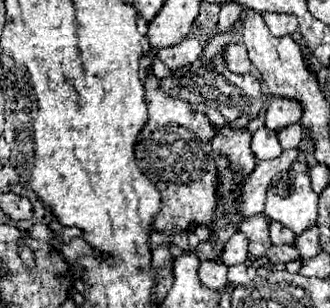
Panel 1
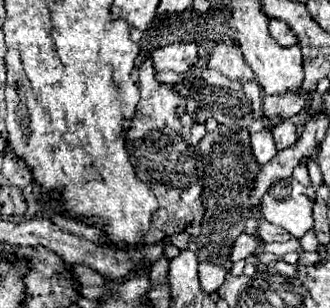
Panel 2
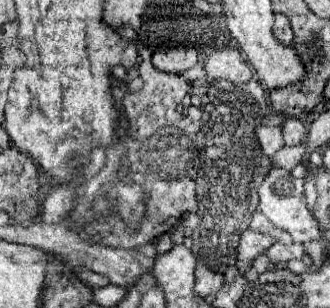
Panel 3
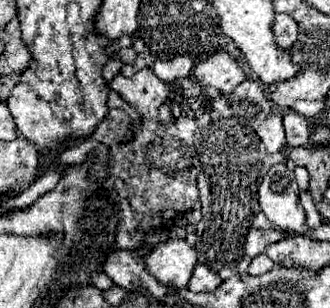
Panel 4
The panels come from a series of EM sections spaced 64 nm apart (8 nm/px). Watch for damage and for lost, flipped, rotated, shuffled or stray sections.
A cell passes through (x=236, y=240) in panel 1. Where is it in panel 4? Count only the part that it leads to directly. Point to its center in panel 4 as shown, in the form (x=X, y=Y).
(x=255, y=243)

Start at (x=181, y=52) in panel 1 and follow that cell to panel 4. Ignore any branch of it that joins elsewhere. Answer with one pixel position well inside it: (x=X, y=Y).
(x=176, y=67)

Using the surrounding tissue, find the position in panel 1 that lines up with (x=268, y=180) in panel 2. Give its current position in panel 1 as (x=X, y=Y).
(x=270, y=174)

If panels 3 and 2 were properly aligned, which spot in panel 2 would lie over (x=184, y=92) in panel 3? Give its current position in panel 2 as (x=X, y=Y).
(x=182, y=96)

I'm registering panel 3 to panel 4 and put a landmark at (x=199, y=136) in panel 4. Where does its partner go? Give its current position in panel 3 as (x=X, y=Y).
(x=199, y=132)

